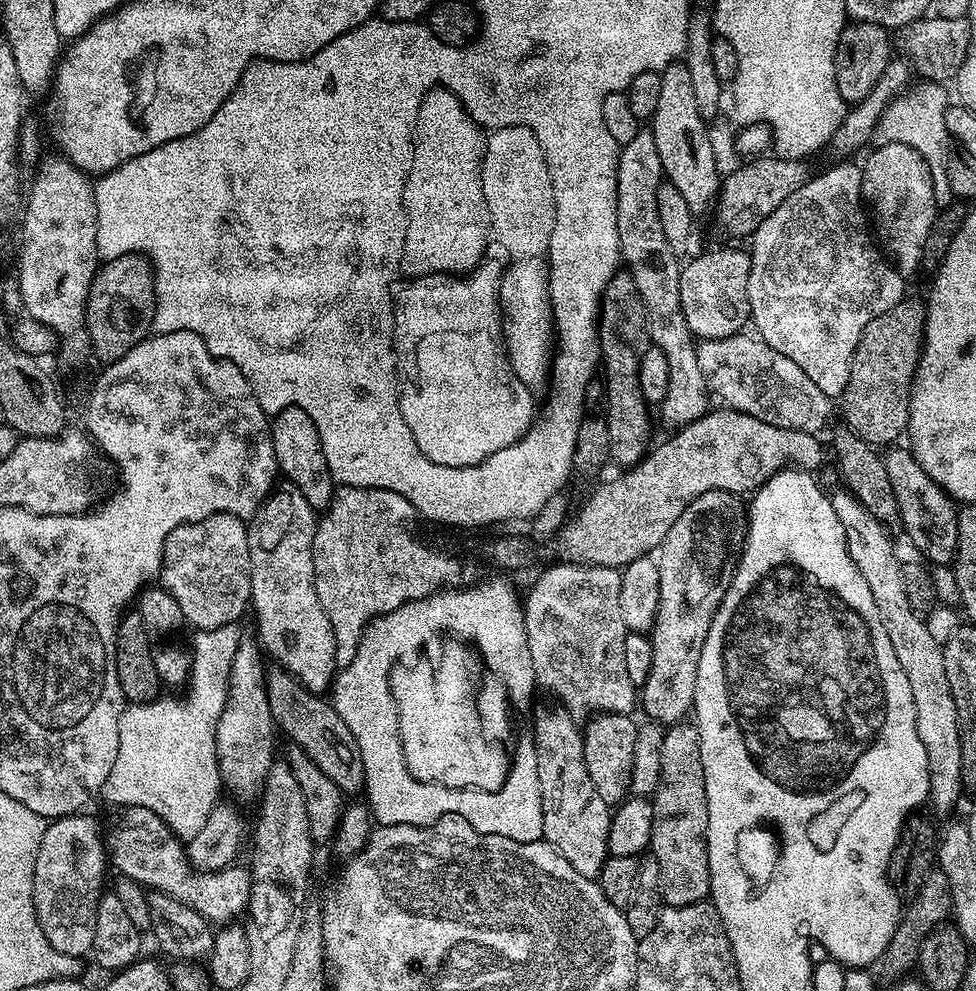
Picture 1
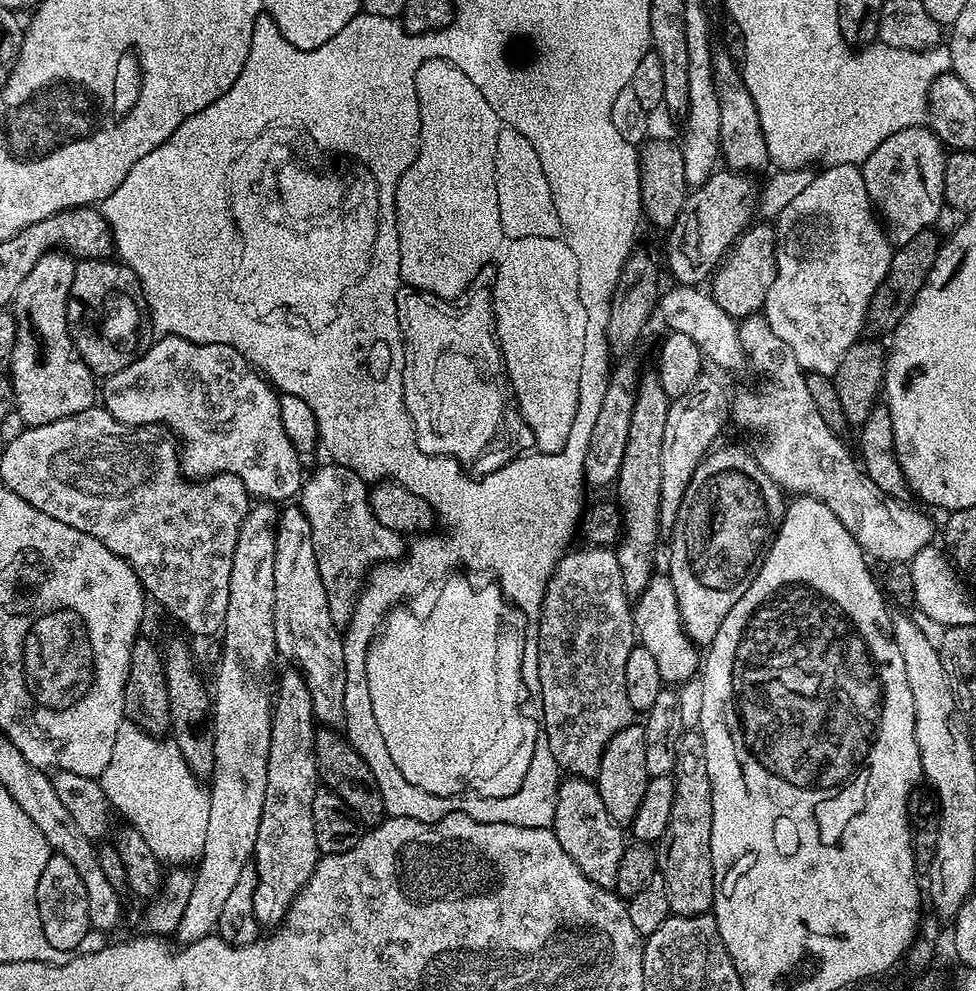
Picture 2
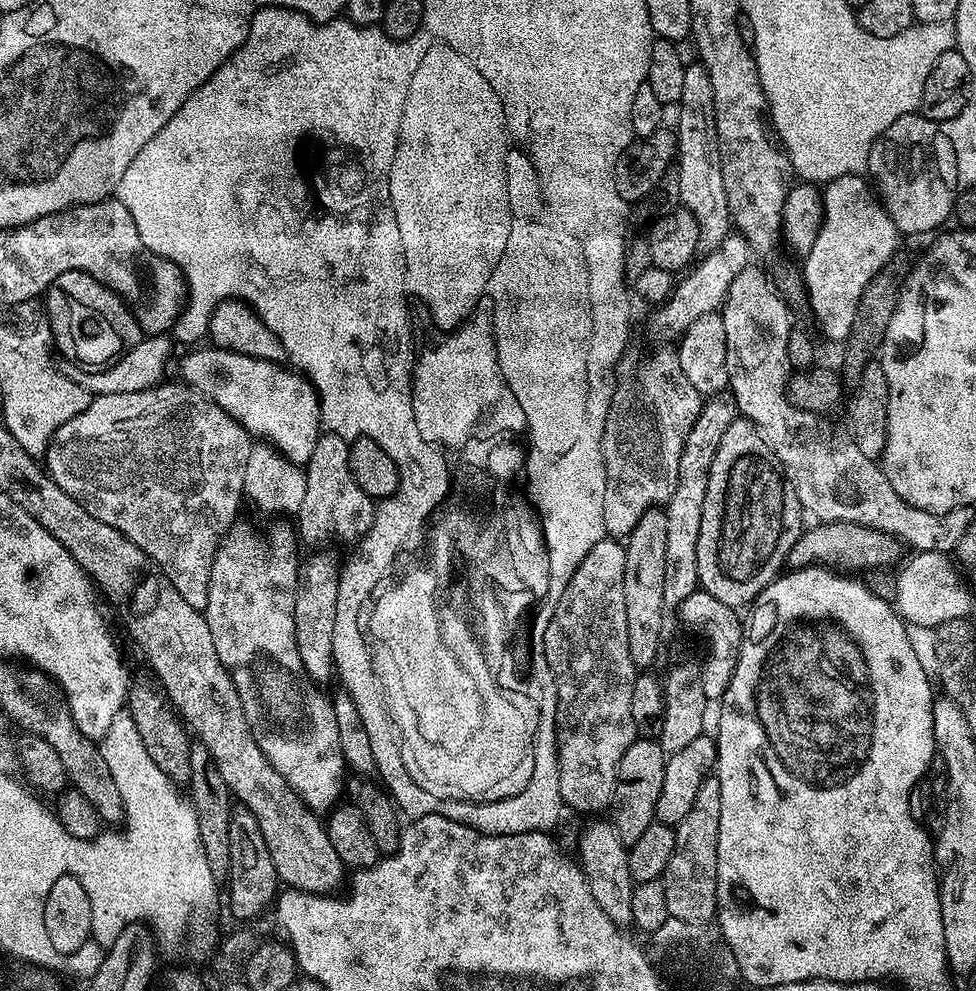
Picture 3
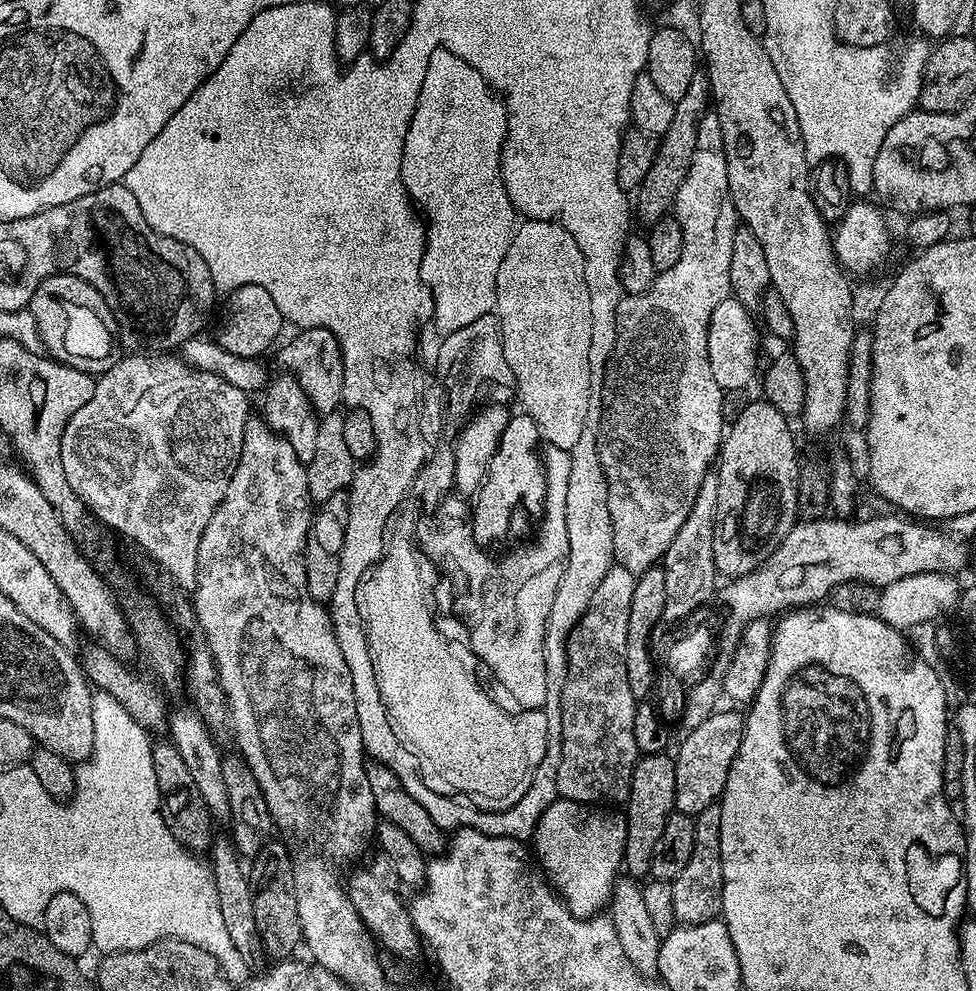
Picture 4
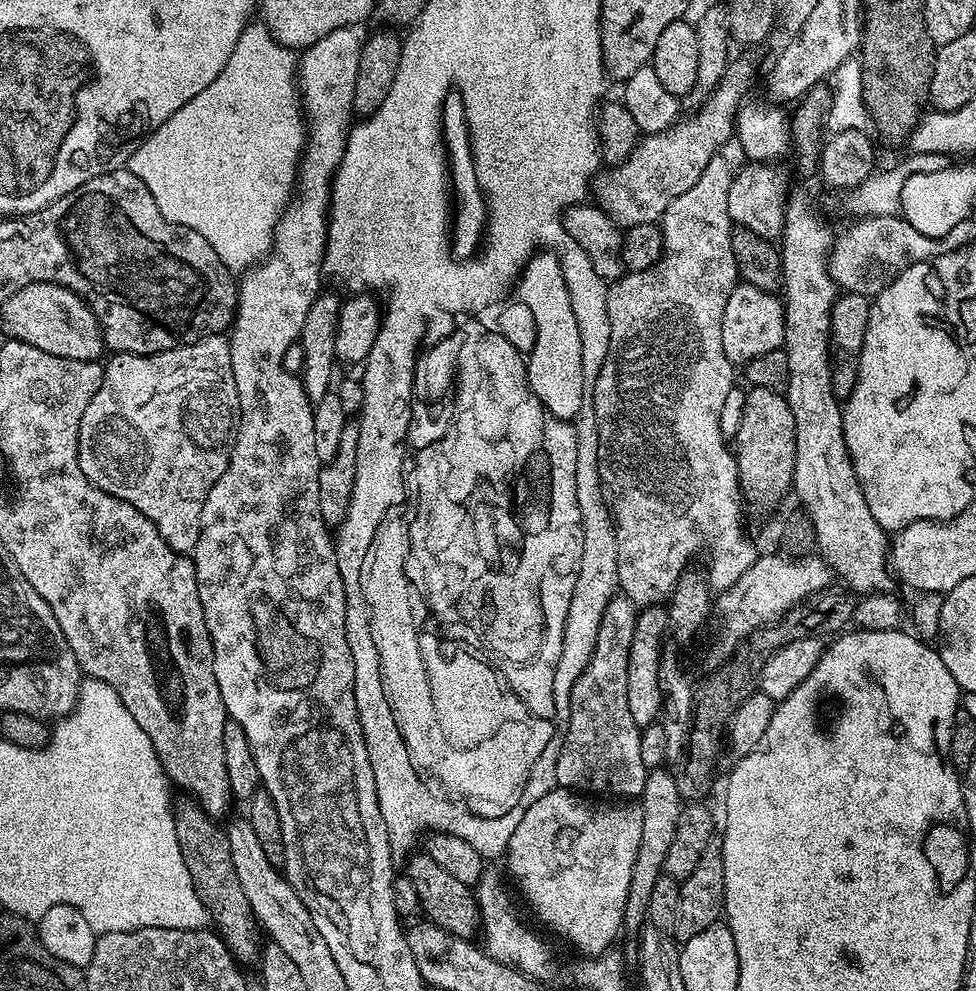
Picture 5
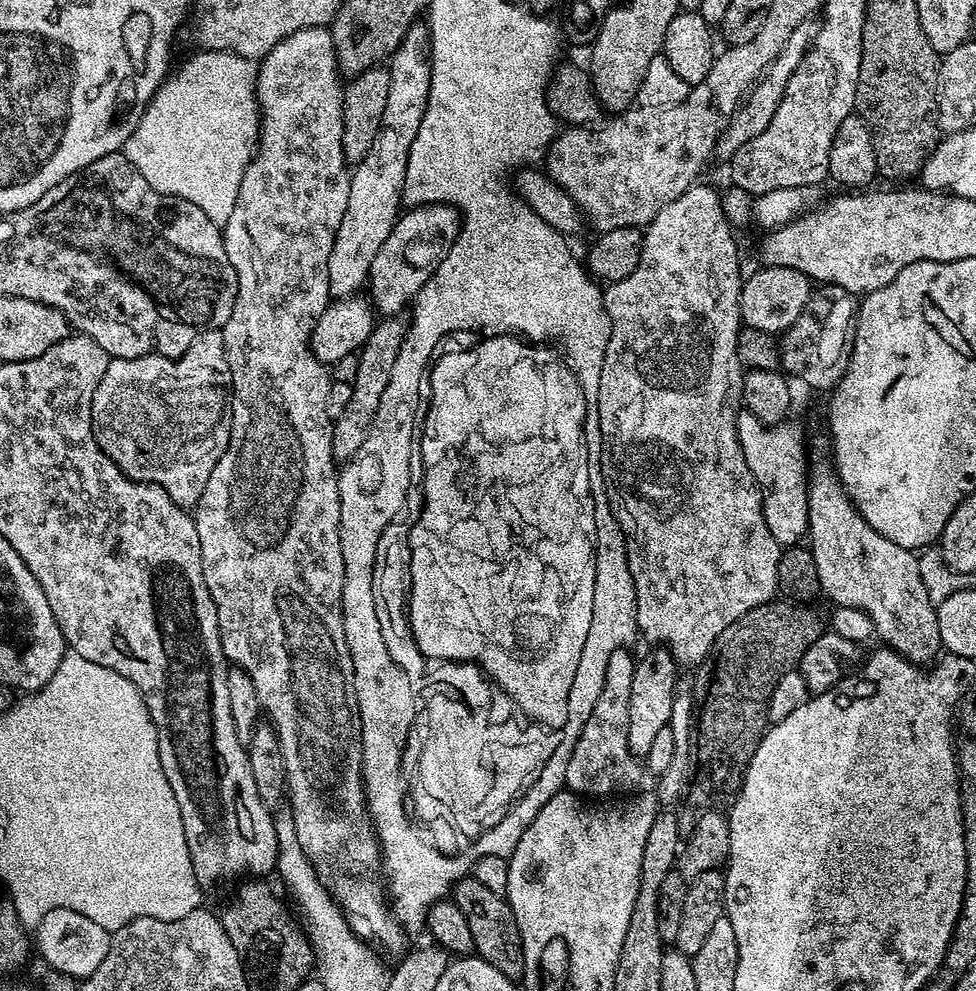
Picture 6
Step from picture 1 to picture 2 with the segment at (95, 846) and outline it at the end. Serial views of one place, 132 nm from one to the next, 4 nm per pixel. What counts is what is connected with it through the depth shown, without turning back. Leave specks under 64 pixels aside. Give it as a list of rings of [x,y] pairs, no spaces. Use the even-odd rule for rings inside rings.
[[[55,854],[49,855],[46,870],[42,870],[42,878],[38,878],[36,913],[42,922],[44,944],[52,947],[56,952],[75,953],[81,947],[79,944],[87,938],[88,932],[90,933],[90,910],[86,902],[86,886],[82,886],[82,878],[78,878],[78,870],[74,870],[74,866],[66,862],[66,858]]]

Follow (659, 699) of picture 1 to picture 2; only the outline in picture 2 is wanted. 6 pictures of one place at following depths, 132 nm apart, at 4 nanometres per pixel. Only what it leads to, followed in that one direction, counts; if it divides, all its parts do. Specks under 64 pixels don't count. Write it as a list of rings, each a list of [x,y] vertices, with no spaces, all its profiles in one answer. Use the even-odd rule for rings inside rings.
[[[719,448],[705,456],[694,478],[690,478],[684,504],[678,510],[675,526],[670,530],[672,541],[668,544],[666,575],[674,586],[684,629],[697,646],[711,644],[714,634],[718,634],[718,626],[722,626],[722,618],[730,614],[734,602],[738,602],[738,598],[750,590],[750,582],[758,578],[758,570],[762,570],[762,562],[772,549],[776,529],[784,520],[786,507],[785,493],[765,474],[755,455],[751,456],[740,448]]]

